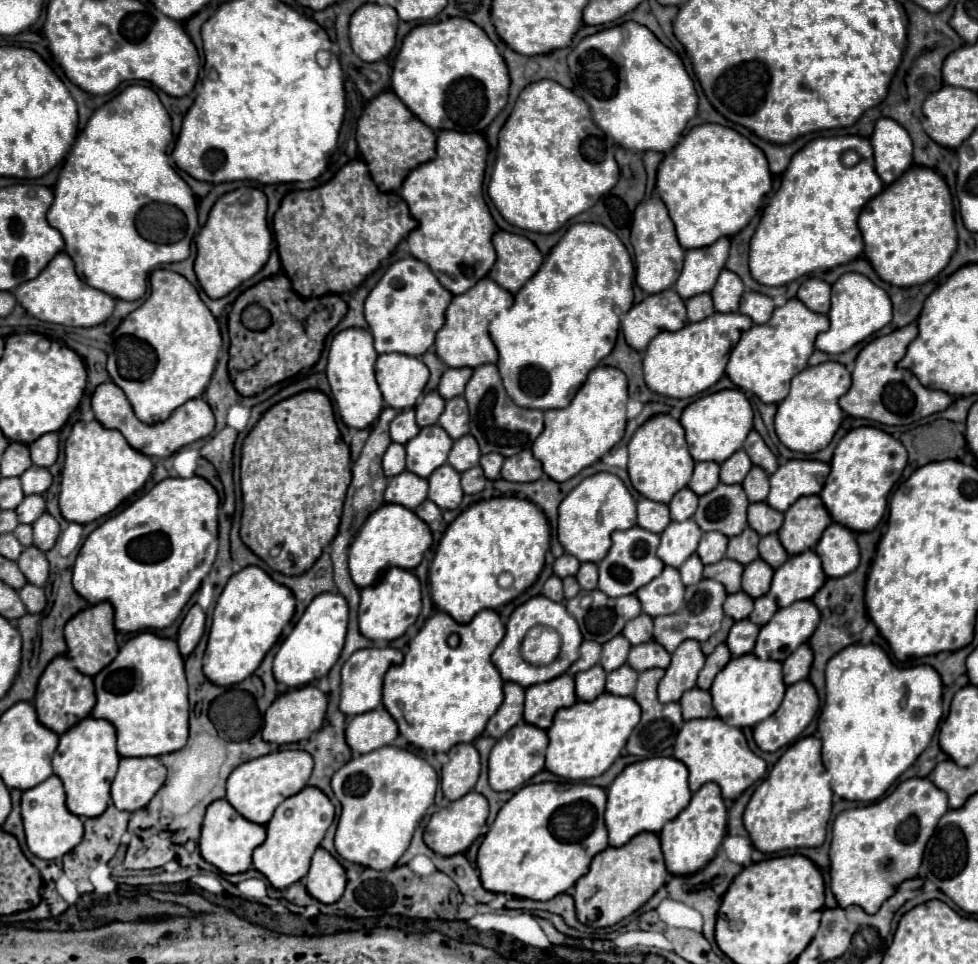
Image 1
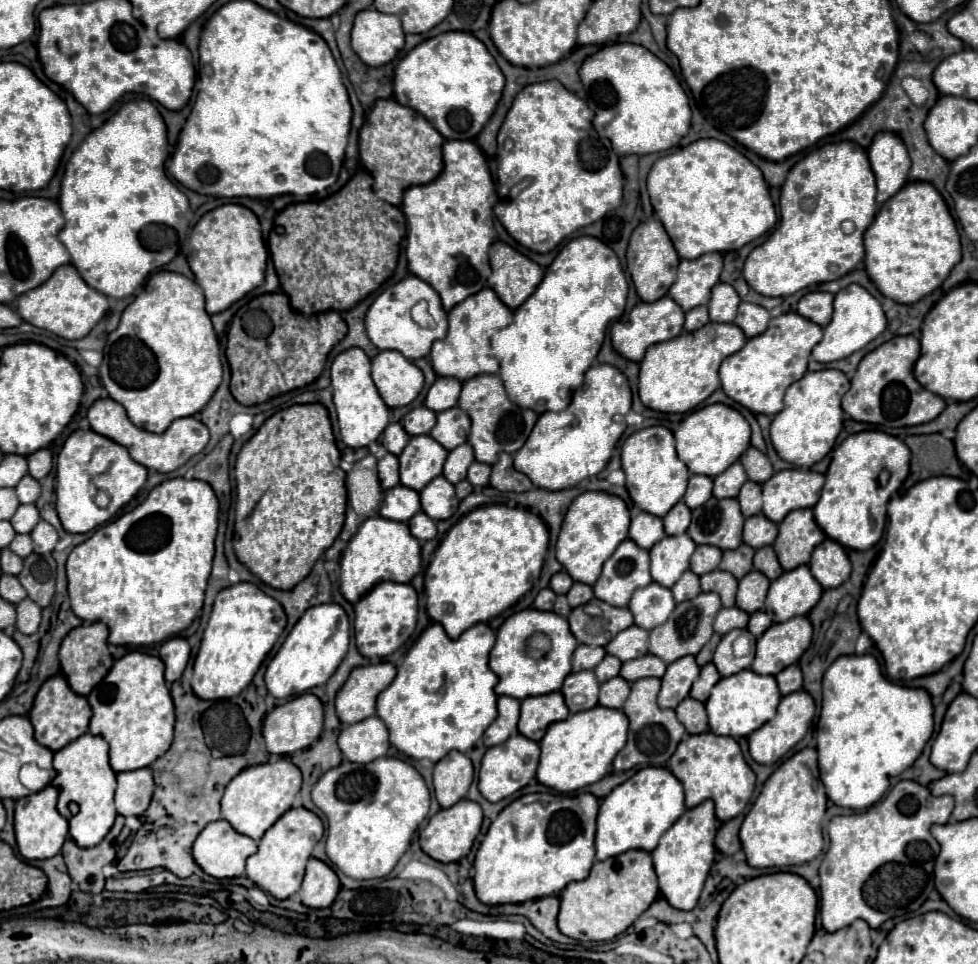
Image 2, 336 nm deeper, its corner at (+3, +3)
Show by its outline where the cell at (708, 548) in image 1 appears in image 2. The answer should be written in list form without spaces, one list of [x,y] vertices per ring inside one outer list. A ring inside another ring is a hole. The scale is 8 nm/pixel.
[[[699,546],[695,550],[695,554],[691,556],[691,570],[697,576],[703,576],[705,572],[713,572],[713,570],[717,570],[717,566],[721,562],[721,556],[723,556],[723,552],[719,548]]]

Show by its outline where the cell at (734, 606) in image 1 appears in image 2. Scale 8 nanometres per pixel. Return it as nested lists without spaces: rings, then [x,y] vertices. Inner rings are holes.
[[[737,606],[733,608],[721,608],[715,616],[715,622],[713,622],[713,630],[717,634],[727,634],[729,630],[733,628],[745,628],[749,622],[749,614],[739,610]]]

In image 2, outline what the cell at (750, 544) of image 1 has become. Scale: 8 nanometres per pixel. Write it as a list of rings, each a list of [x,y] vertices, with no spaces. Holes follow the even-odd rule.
[[[741,544],[741,548],[737,548],[733,552],[723,552],[719,570],[727,570],[737,580],[741,580],[747,572],[753,570],[753,556],[755,556],[755,550],[747,544]]]

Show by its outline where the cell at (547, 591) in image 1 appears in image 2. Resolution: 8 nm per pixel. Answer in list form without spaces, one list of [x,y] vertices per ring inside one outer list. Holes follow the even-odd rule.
[[[543,588],[543,590],[537,594],[537,598],[535,598],[535,602],[533,602],[533,608],[547,612],[547,610],[553,608],[553,602],[555,602],[555,592],[553,592],[551,588]]]

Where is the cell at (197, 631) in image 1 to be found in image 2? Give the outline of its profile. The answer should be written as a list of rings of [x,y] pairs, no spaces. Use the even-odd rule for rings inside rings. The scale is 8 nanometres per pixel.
[[[171,638],[167,640],[161,650],[159,650],[159,658],[165,664],[165,680],[169,684],[173,684],[175,680],[181,678],[187,660],[189,660],[189,644],[185,638]]]

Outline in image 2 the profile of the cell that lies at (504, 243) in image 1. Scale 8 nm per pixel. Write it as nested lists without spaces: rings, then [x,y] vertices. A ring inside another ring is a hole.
[[[505,242],[491,244],[489,260],[493,270],[489,288],[493,288],[501,302],[511,310],[519,308],[543,278],[543,268],[539,264],[531,262]]]

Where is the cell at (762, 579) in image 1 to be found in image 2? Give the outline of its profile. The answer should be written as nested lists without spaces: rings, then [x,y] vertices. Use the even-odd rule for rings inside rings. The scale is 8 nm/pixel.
[[[751,570],[743,580],[739,580],[737,608],[749,614],[763,610],[767,590],[769,590],[769,578],[757,570]]]

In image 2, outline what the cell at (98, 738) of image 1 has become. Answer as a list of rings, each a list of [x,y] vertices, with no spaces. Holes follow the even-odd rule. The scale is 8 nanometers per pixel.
[[[83,734],[59,752],[55,752],[53,768],[57,776],[53,786],[59,790],[57,810],[69,822],[69,836],[81,848],[97,846],[115,822],[117,810],[113,804],[115,794],[115,772],[109,766],[109,746],[101,736]]]

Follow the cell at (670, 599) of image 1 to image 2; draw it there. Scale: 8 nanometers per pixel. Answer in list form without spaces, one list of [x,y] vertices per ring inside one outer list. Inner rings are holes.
[[[651,582],[649,586],[633,592],[629,602],[629,610],[635,618],[635,624],[645,630],[653,630],[665,624],[673,608],[675,608],[675,600],[671,590],[659,586],[657,582]]]

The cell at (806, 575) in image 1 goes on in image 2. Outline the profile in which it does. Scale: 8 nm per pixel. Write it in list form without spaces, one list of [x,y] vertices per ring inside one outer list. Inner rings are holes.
[[[799,566],[781,574],[775,582],[771,582],[765,612],[773,616],[773,622],[785,622],[793,616],[807,616],[821,598],[821,584],[813,580],[807,566]]]

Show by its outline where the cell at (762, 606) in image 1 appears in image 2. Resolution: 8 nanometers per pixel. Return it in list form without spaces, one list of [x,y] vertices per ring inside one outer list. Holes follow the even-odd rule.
[[[759,610],[759,612],[755,612],[755,614],[751,614],[751,618],[749,618],[749,626],[747,626],[747,630],[755,636],[755,638],[759,638],[769,626],[773,624],[773,618],[771,618],[771,614],[767,614],[765,610]]]

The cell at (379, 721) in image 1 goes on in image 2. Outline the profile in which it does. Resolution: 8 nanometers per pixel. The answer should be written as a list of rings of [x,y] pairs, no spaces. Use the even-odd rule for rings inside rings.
[[[377,716],[365,718],[339,734],[339,748],[349,762],[367,764],[389,750],[389,734]]]

